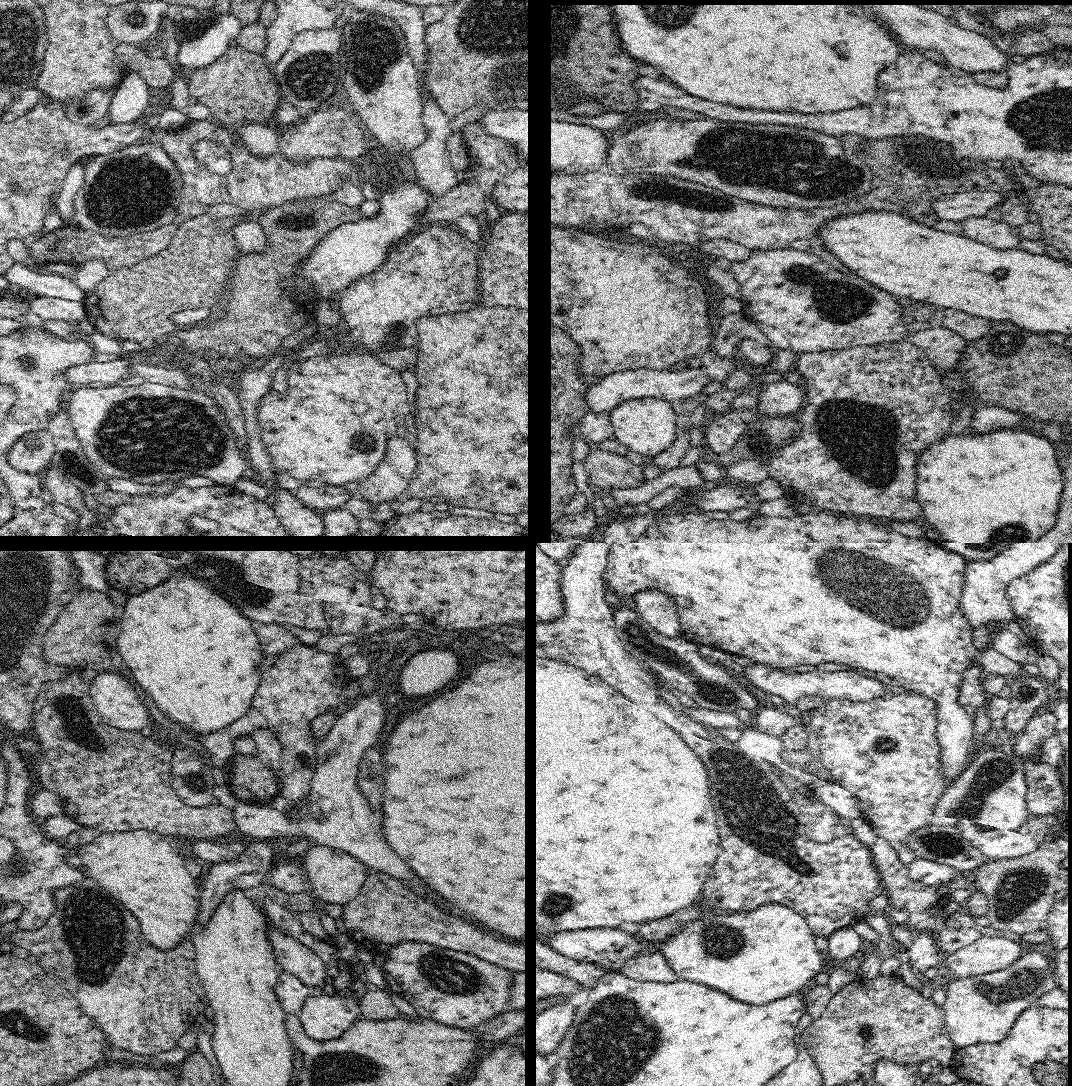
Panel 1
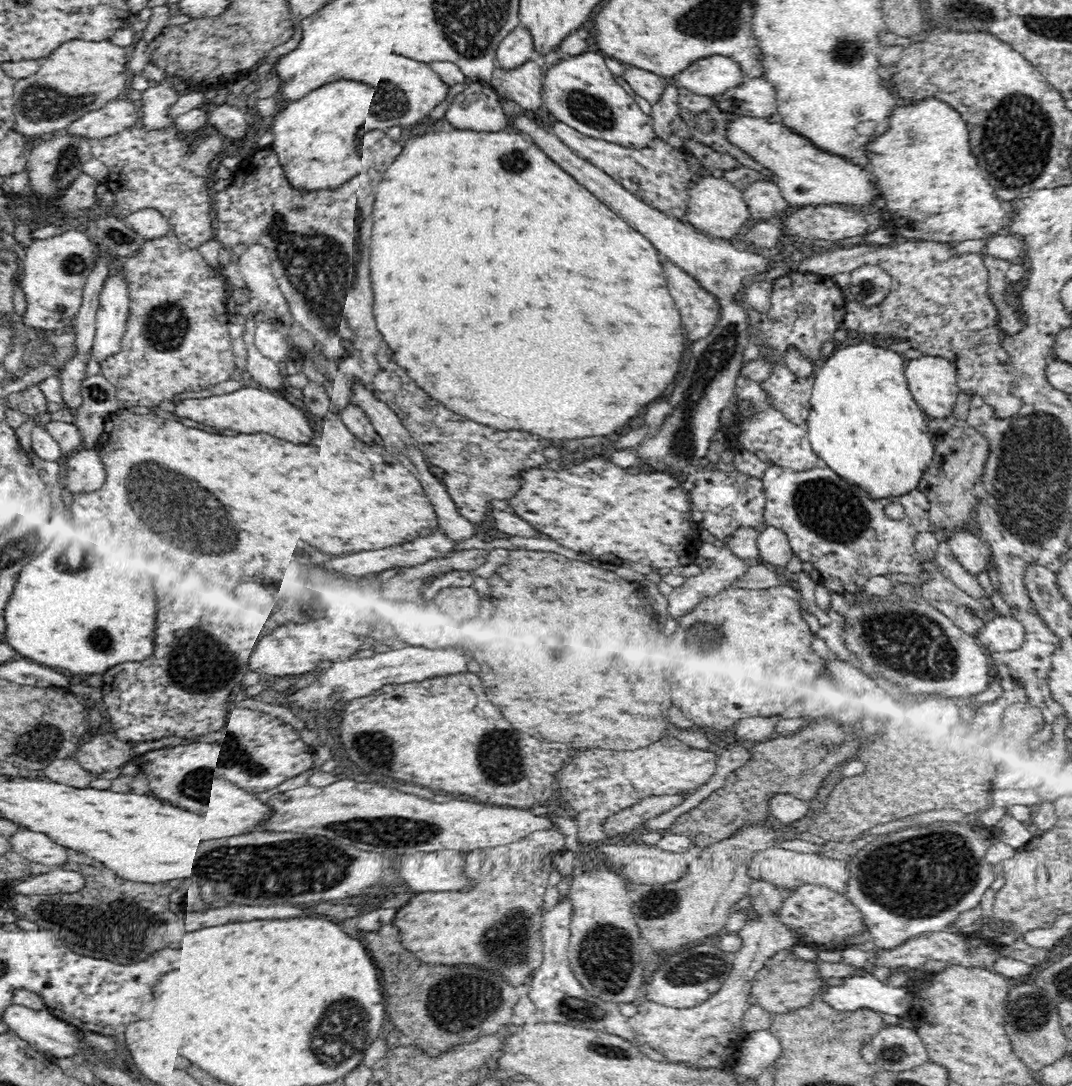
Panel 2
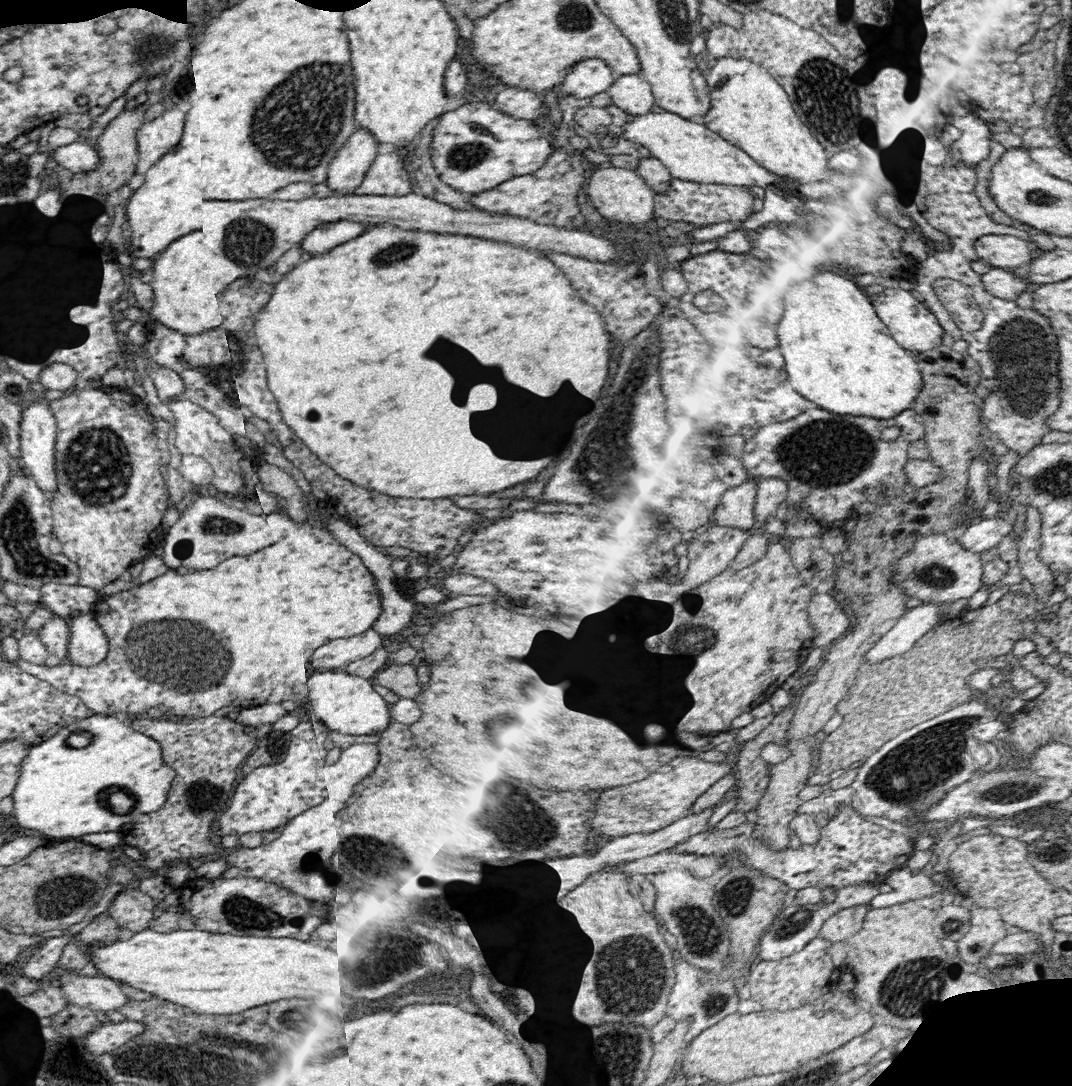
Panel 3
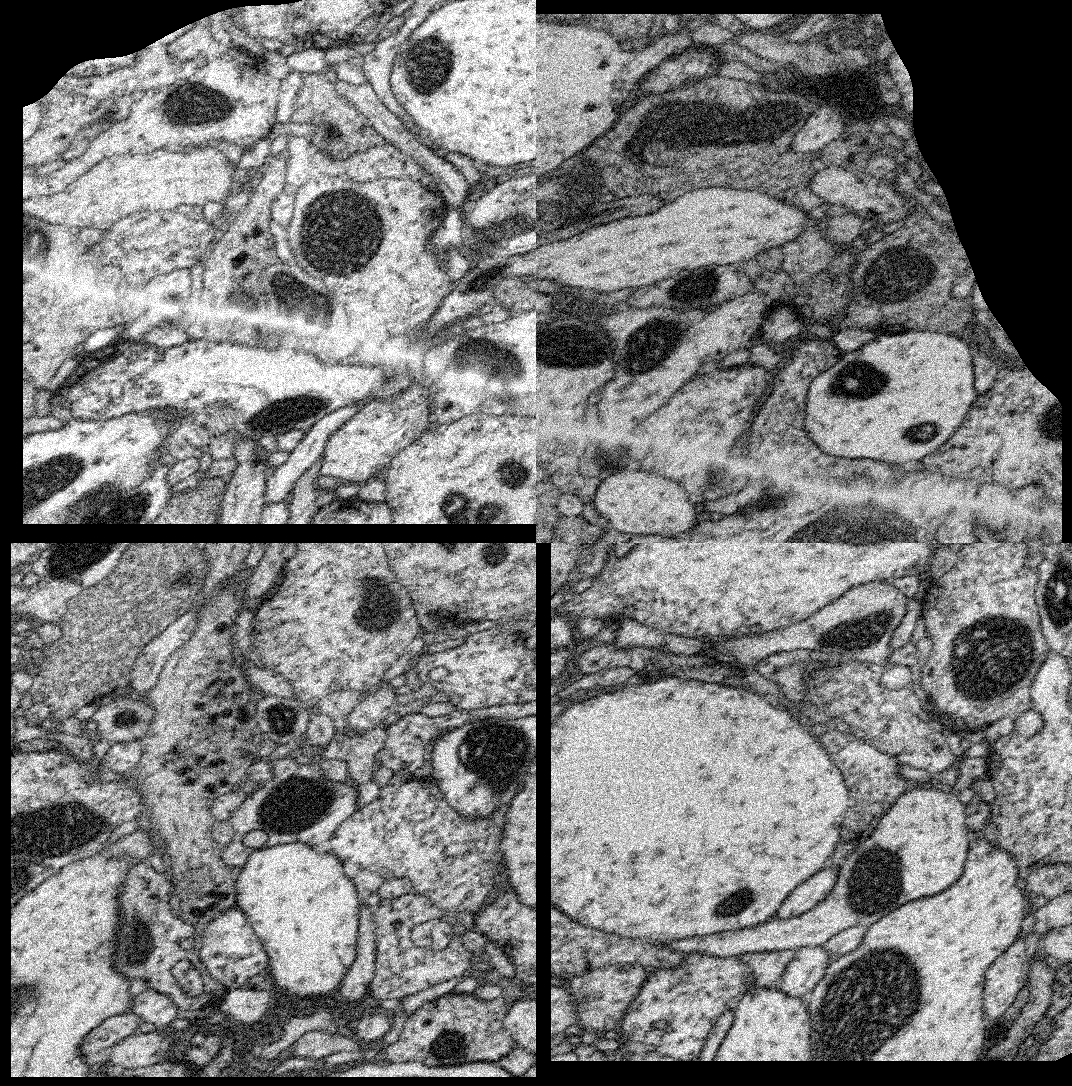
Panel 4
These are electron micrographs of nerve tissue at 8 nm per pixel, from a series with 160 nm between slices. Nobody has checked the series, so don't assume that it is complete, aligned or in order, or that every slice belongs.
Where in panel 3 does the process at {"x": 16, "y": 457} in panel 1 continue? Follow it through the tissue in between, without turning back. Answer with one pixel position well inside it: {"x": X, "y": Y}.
{"x": 980, "y": 536}

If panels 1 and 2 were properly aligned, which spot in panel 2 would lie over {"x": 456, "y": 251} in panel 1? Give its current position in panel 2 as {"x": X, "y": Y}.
{"x": 584, "y": 791}

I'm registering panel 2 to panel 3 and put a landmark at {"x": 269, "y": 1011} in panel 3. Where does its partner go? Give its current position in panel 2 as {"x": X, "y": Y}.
{"x": 181, "y": 887}

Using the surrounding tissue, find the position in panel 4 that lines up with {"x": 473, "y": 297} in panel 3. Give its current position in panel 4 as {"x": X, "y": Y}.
{"x": 651, "y": 884}

